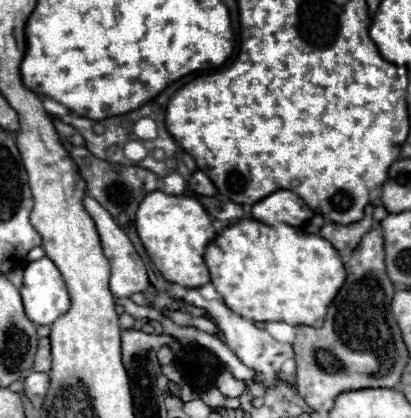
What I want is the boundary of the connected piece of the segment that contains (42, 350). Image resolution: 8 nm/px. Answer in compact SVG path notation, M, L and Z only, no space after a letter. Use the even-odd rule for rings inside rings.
M40 338L40 342L38 342L34 370L36 372L50 372L50 340L48 338Z

